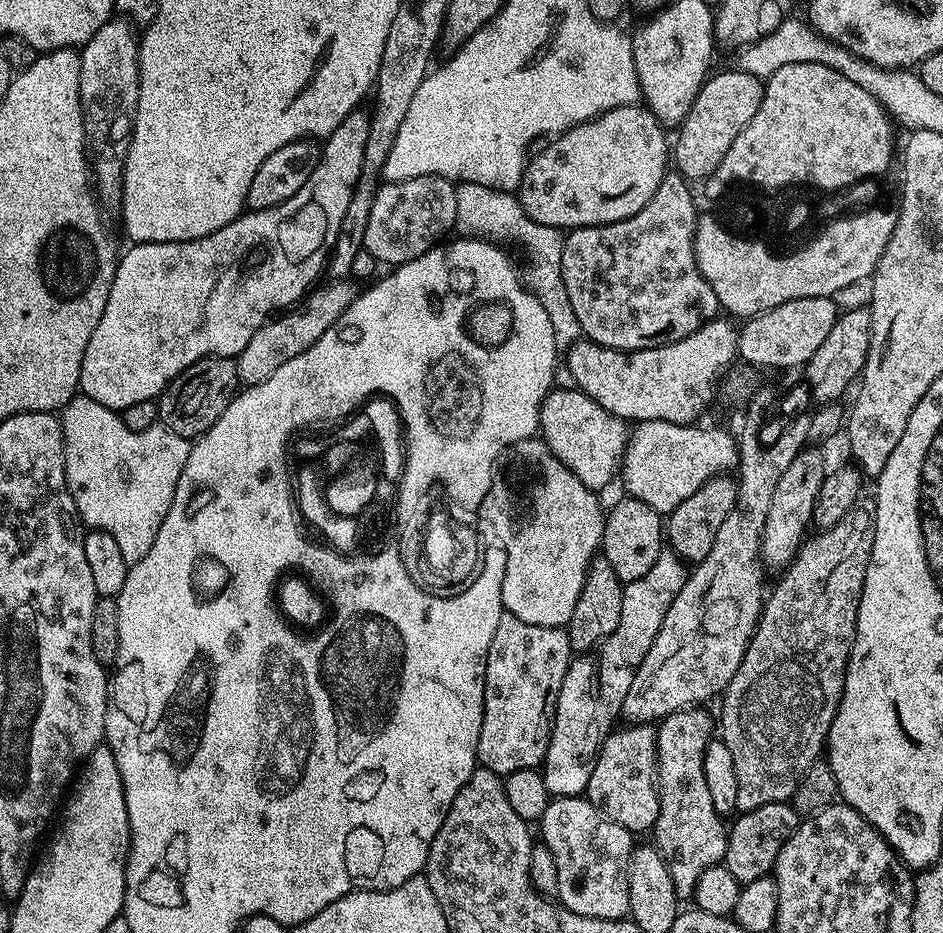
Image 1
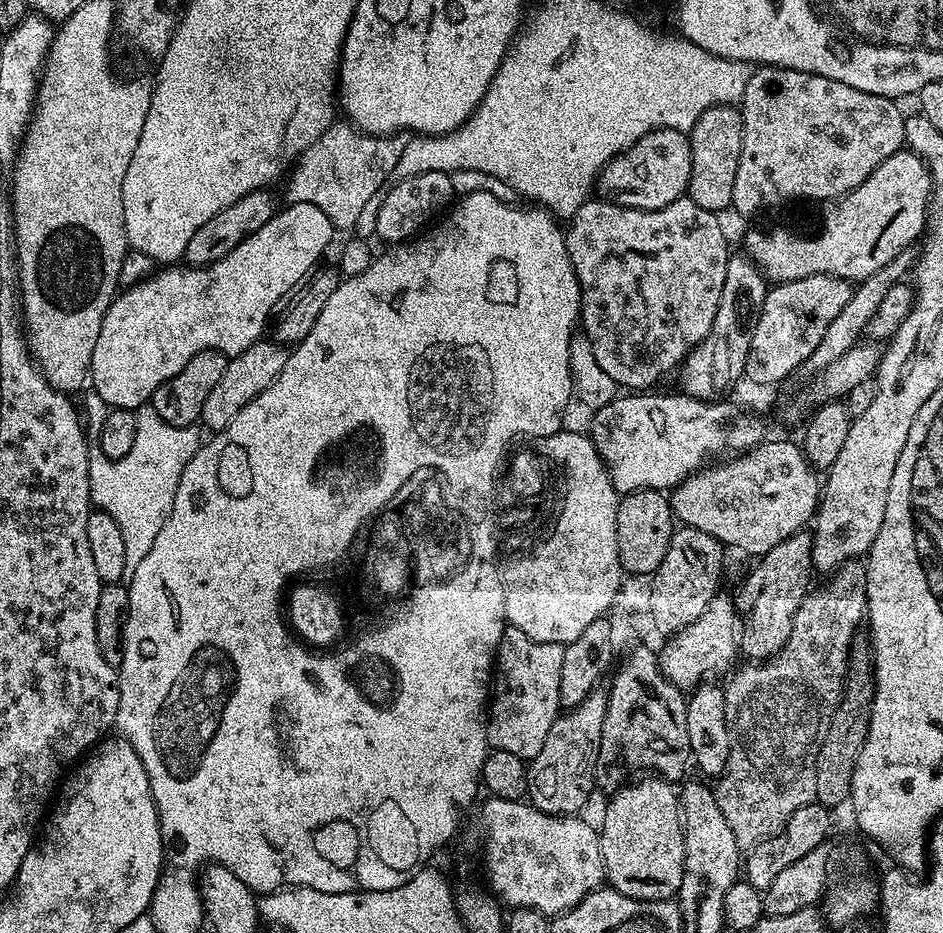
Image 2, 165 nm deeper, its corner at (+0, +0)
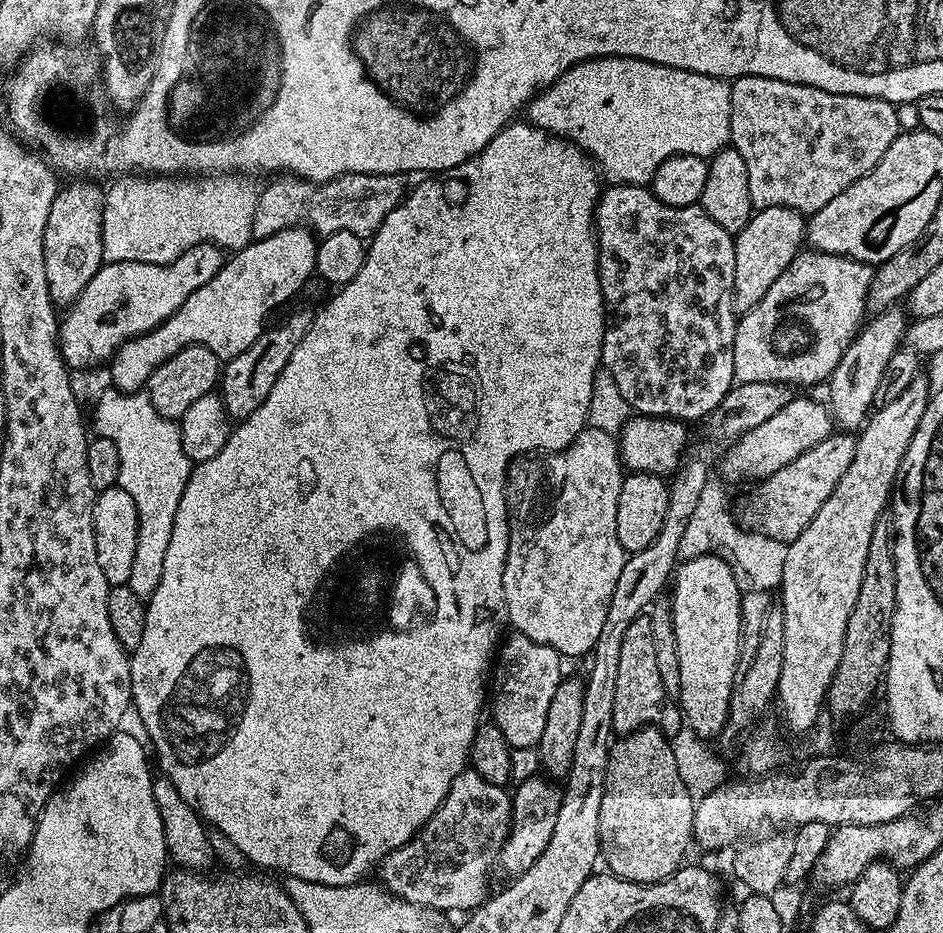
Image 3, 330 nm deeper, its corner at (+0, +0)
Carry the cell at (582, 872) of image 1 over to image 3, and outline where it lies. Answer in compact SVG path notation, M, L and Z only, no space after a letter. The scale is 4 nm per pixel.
M471 770L460 772L458 778L454 778L454 782L450 786L446 798L438 806L438 810L434 810L434 814L420 827L419 832L410 838L410 842L406 842L401 848L394 850L384 859L384 863L381 864L378 869L378 875L384 879L384 881L382 881L383 887L391 892L393 896L401 896L406 902L417 904L423 908L438 908L445 914L452 912L464 912L463 914L468 914L471 913L472 909L479 908L489 895L488 875L491 874L492 868L494 872L494 869L497 867L500 859L500 848L508 836L508 827L512 821L512 802L509 793L507 791L504 793L504 791L505 789L501 787L501 785L495 784L494 782L486 782L486 778L482 778L482 774Z

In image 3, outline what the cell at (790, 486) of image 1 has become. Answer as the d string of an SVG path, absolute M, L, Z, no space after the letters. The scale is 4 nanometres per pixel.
M903 307L887 308L873 315L850 342L838 366L826 381L826 389L828 388L826 403L837 429L863 429L876 404L878 382L882 382L882 374L886 374L890 358L894 358L894 354L901 349L904 332L908 329L909 323L909 317Z

